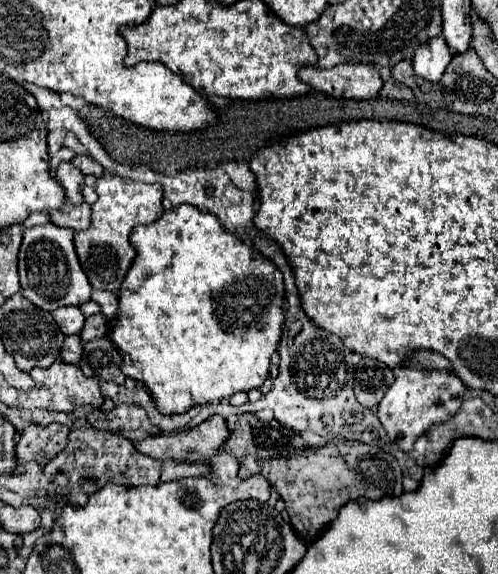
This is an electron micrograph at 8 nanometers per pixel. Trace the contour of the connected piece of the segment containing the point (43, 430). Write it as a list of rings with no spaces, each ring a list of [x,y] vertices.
[[[60,423],[28,425],[18,435],[18,441],[16,441],[18,463],[36,461],[38,465],[46,465],[66,447],[68,431],[70,429]]]

